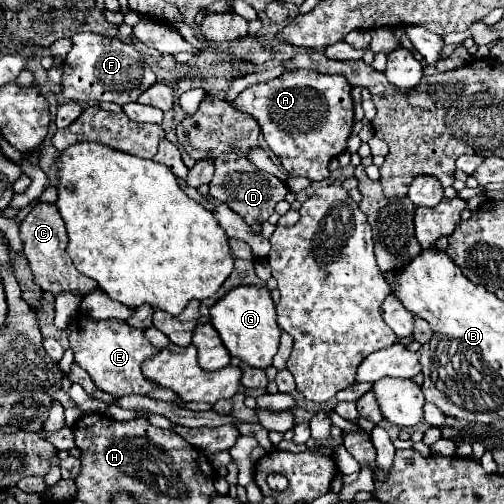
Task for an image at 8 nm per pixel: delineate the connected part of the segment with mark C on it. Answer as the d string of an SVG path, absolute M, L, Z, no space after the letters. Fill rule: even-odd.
M37 203L33 205L33 209L29 211L29 215L21 221L21 239L25 245L25 257L29 259L31 271L35 275L35 283L43 289L49 291L53 295L59 295L63 291L75 291L81 297L89 295L91 291L97 289L97 283L93 283L93 279L81 275L69 255L65 253L67 249L67 231L65 231L65 223L59 215L59 209L55 203Z

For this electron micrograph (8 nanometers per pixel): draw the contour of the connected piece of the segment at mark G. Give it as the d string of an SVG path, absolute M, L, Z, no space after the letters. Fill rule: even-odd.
M235 287L223 299L211 307L211 325L217 329L223 345L231 357L239 357L245 365L255 369L267 369L273 363L273 357L279 349L281 327L277 323L275 305L267 287Z

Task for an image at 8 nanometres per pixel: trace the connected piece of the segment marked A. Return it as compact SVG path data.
M307 69L287 71L273 81L249 85L235 97L233 105L261 125L269 149L279 157L291 177L327 179L327 165L345 151L353 127L351 87L343 75L321 75Z

